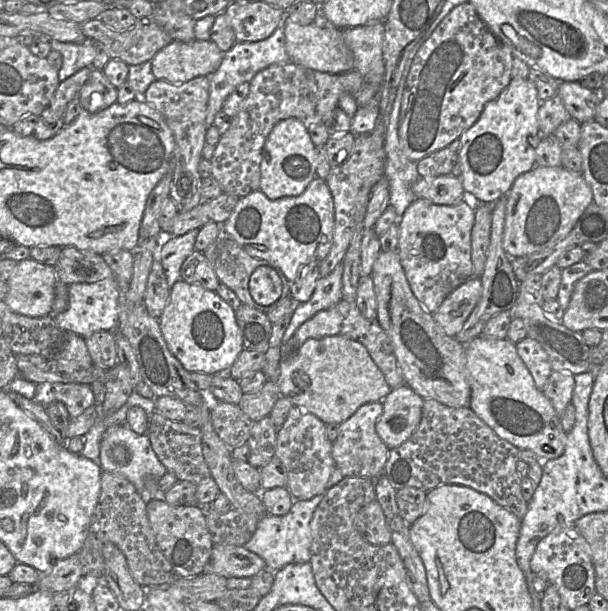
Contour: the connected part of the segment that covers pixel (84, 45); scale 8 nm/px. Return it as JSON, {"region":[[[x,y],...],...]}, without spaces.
{"region":[[[85,39],[81,43],[50,41],[52,50],[62,55],[62,66],[58,71],[59,81],[64,81],[85,67],[91,67],[95,59],[95,41]]]}

